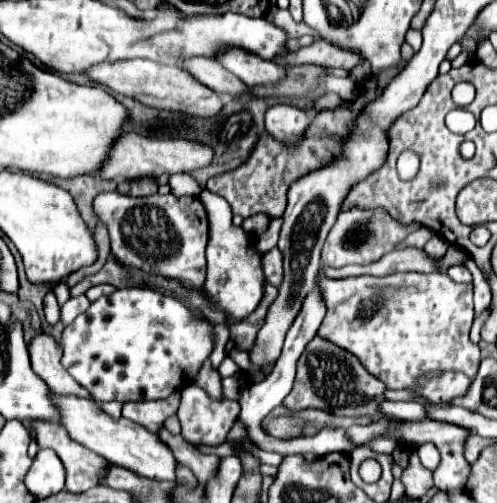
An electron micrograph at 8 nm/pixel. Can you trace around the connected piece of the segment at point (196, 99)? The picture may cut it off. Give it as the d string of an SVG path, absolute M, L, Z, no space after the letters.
M122 60L102 62L98 66L92 66L86 74L118 94L132 96L134 100L158 110L178 110L182 114L194 114L196 118L214 118L214 114L218 114L218 110L222 110L224 106L222 98L214 90L202 86L202 82L198 82L180 66L162 66L150 60Z

